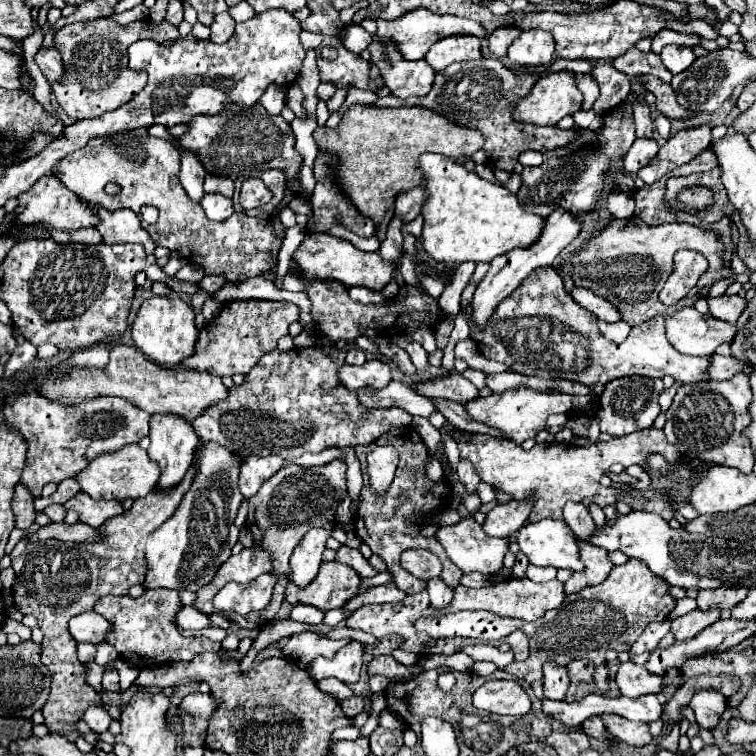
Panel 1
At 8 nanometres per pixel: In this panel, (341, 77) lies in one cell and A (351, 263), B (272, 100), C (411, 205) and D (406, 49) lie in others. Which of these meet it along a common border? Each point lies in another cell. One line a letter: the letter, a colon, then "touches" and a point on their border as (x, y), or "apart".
A: apart
B: apart
C: apart
D: apart

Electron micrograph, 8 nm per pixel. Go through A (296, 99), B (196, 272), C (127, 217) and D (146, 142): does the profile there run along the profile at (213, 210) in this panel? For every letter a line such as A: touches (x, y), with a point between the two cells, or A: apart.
A: apart
B: apart
C: apart
D: touches (213, 220)

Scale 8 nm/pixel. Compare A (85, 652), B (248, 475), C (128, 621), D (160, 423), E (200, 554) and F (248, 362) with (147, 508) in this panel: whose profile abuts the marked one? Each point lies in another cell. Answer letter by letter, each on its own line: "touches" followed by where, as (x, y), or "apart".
A: touches (77, 656)
B: apart
C: touches (108, 594)
D: touches (178, 484)
E: touches (164, 522)
F: apart

